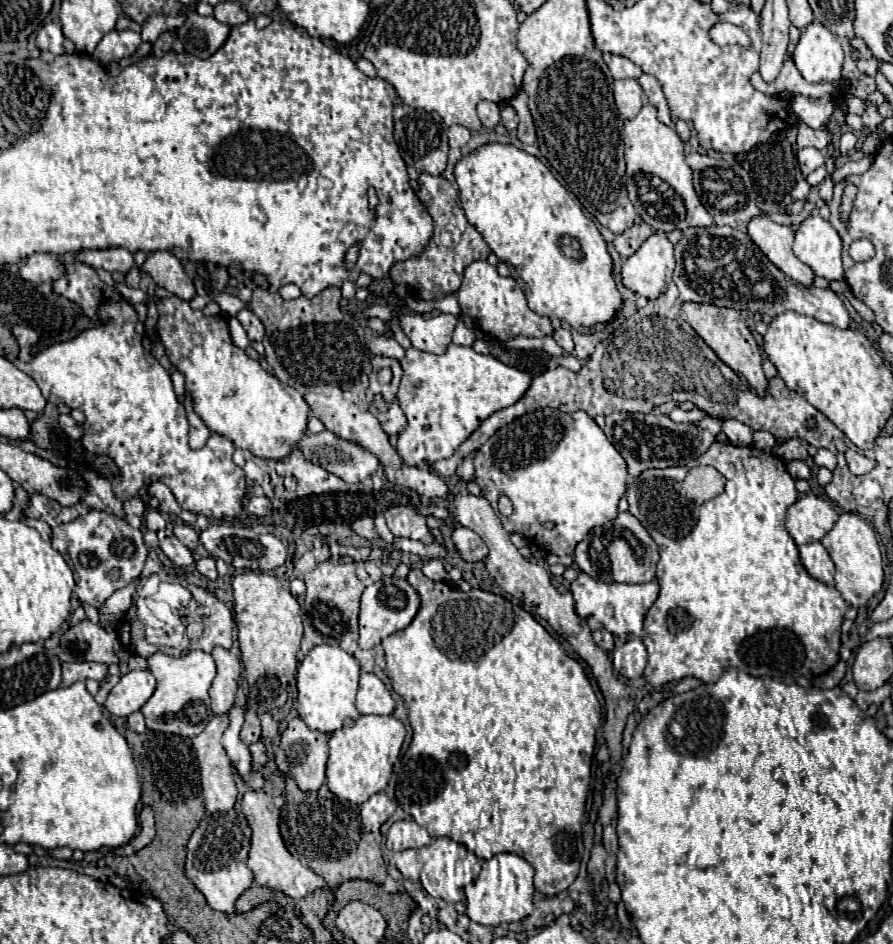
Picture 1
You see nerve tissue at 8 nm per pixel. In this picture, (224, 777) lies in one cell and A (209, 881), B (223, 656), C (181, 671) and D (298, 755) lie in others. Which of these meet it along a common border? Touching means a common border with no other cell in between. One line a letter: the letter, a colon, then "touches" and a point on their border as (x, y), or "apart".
A: touches (220, 811)
B: touches (219, 714)
C: touches (203, 728)
D: apart

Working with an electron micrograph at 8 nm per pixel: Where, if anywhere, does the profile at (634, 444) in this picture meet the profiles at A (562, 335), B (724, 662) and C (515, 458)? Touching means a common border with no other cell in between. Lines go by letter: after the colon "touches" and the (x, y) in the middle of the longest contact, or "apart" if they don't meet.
A: apart
B: touches (662, 467)
C: touches (616, 450)

